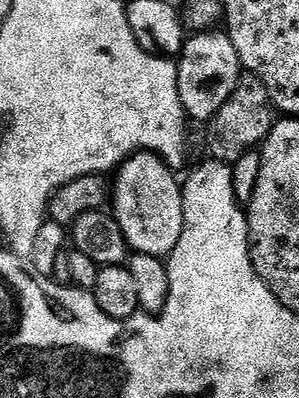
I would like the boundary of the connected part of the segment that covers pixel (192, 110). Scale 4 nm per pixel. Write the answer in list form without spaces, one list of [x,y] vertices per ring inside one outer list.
[[[209,30],[189,35],[175,63],[178,98],[181,99],[185,117],[189,121],[212,120],[214,114],[218,114],[218,110],[226,106],[230,94],[234,94],[242,79],[238,50],[234,50],[234,42],[224,30]]]

